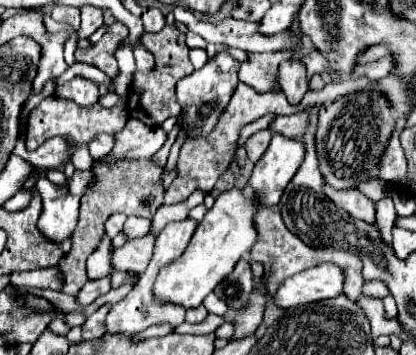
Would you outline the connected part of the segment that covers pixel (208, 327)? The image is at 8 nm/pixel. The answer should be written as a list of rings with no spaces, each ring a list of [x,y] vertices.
[[[208,314],[202,322],[197,324],[183,322],[183,324],[175,328],[175,332],[180,334],[205,335],[214,332],[223,322],[224,319],[221,316]]]

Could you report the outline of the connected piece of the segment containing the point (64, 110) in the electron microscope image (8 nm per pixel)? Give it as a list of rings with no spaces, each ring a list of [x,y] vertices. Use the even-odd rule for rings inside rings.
[[[49,96],[29,114],[25,144],[27,144],[27,150],[37,150],[45,140],[49,140],[53,136],[59,136],[59,134],[69,134],[75,144],[79,144],[79,142],[89,144],[99,132],[107,132],[107,134],[119,132],[125,126],[127,116],[129,116],[127,108],[121,108],[121,106],[103,108],[101,104],[93,104],[89,108],[81,108],[73,100],[63,100],[63,98]]]

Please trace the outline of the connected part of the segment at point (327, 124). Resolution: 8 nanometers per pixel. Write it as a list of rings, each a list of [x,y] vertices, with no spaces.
[[[351,94],[331,106],[321,106],[317,128],[319,170],[325,182],[337,190],[355,188],[359,182],[377,178],[379,156],[395,126],[389,102],[381,94]]]

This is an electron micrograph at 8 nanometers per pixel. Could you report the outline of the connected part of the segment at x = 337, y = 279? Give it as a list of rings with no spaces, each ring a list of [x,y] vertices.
[[[319,264],[303,270],[279,284],[273,302],[279,308],[293,308],[325,298],[335,298],[343,290],[343,272],[335,264]]]

